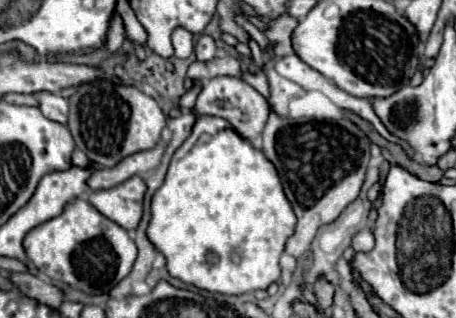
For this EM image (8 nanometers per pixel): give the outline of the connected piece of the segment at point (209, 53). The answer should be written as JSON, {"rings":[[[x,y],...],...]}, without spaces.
{"rings":[[[202,36],[194,48],[198,60],[212,60],[216,56],[216,44],[210,36]]]}

